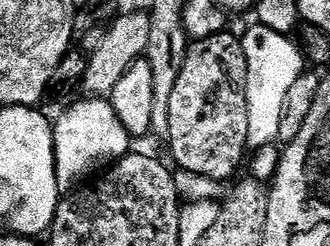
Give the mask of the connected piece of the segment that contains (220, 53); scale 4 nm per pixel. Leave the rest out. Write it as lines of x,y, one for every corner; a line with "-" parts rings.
228,30
219,32
189,47
174,94
170,94
166,143
176,159
175,167
213,182
231,181
243,164
245,167
250,152
246,54
241,37
230,33

